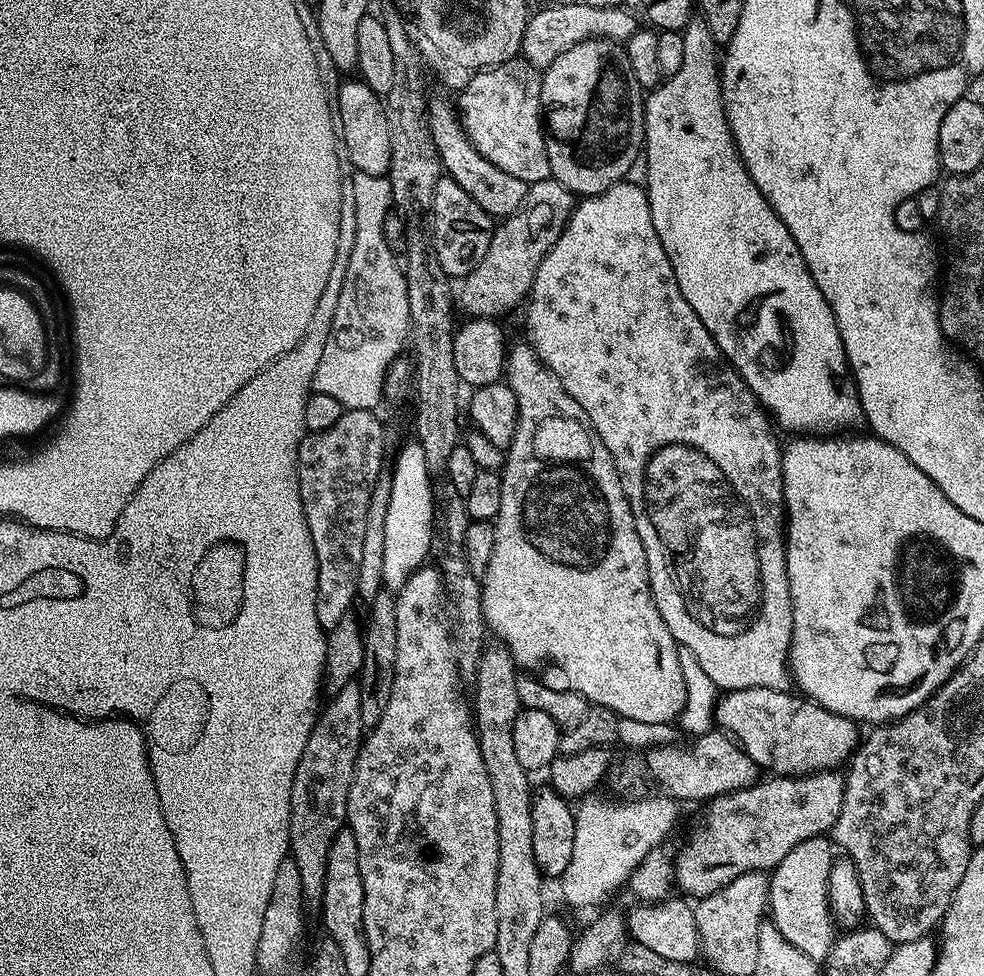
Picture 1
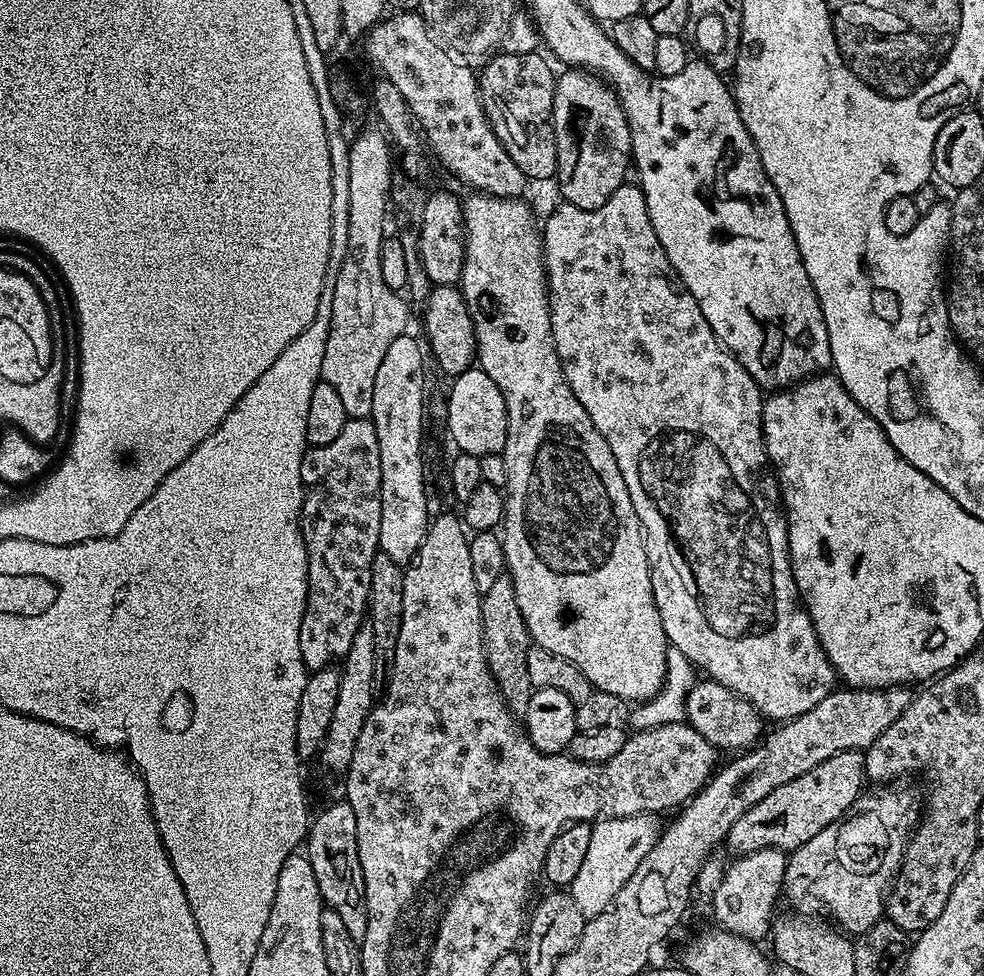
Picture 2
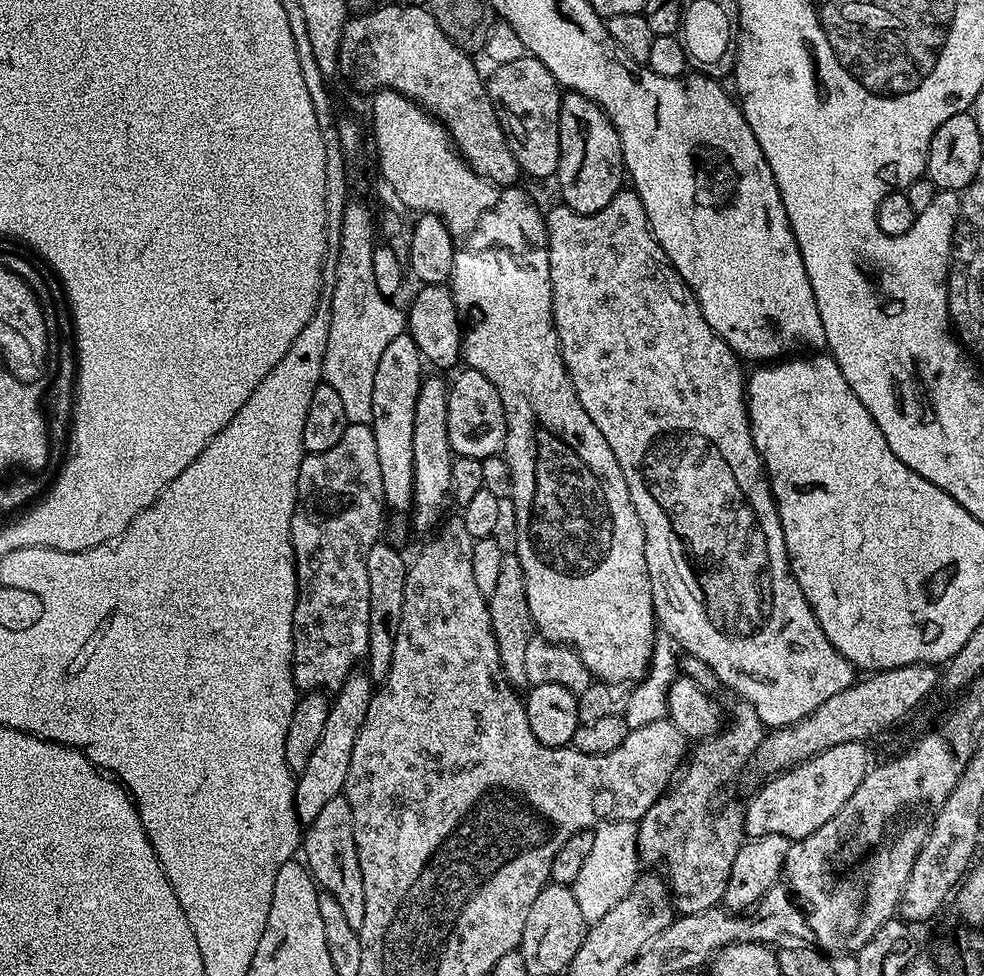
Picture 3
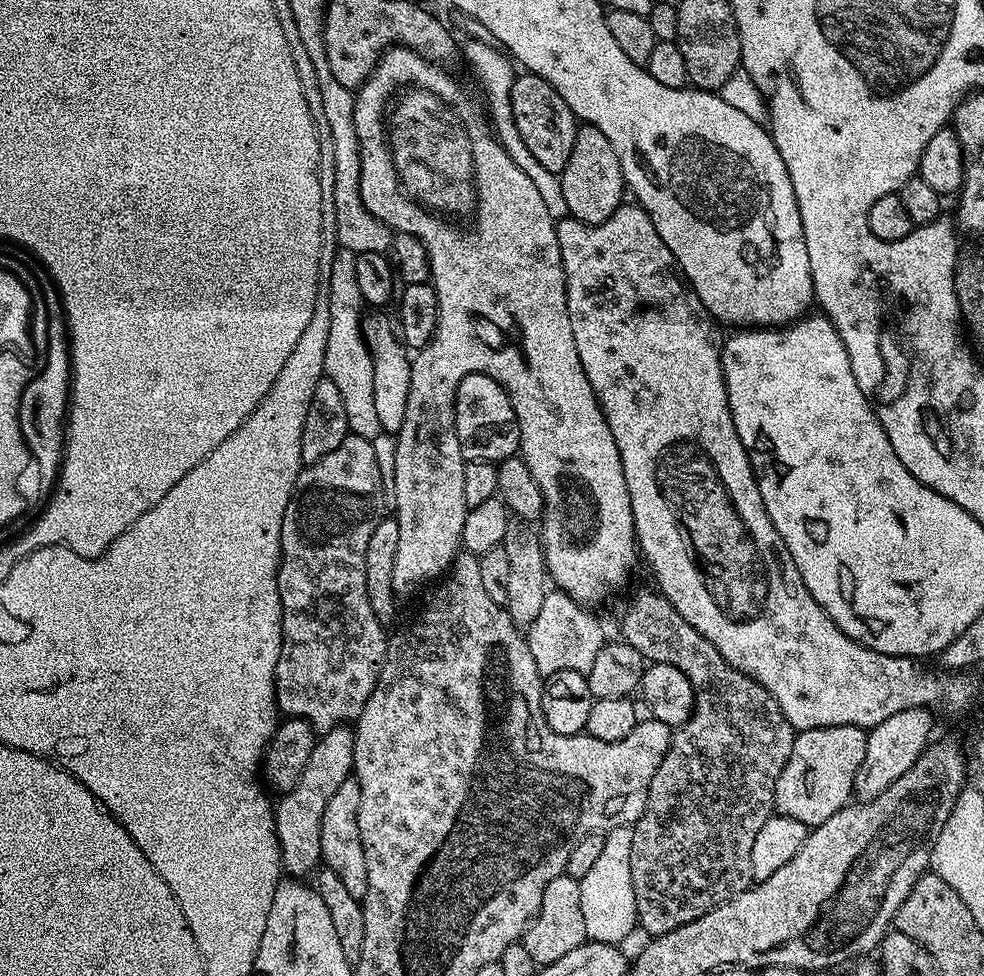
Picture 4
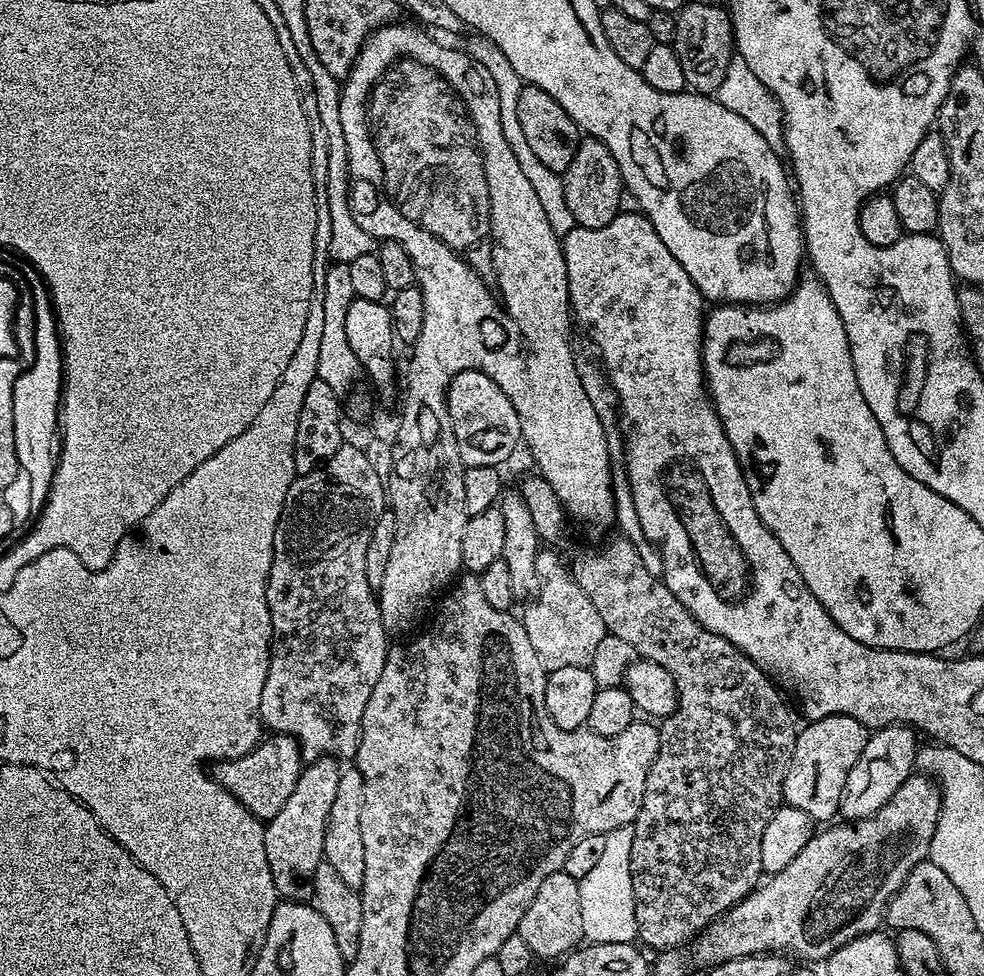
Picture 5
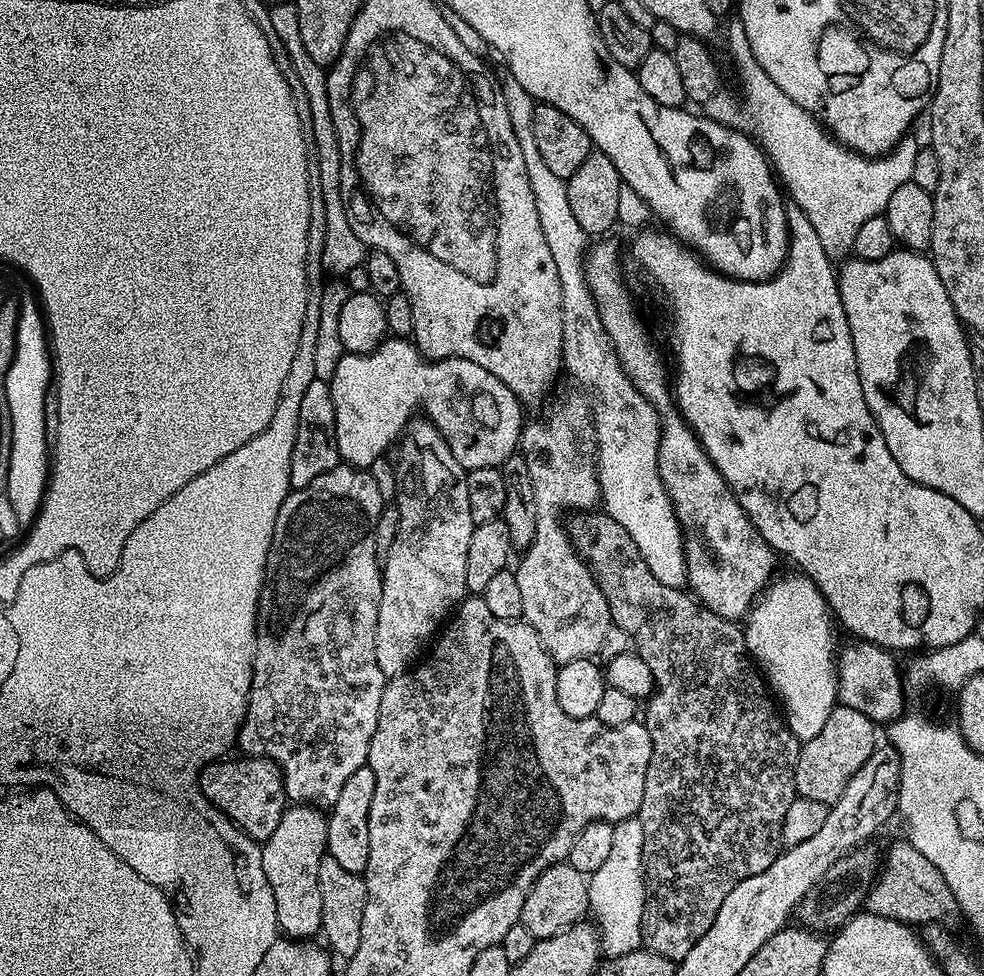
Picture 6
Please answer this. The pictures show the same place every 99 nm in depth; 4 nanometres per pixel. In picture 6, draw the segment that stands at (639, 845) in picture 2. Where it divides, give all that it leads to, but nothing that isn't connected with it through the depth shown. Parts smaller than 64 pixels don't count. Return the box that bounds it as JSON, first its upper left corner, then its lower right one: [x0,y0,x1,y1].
[588,815,644,957]

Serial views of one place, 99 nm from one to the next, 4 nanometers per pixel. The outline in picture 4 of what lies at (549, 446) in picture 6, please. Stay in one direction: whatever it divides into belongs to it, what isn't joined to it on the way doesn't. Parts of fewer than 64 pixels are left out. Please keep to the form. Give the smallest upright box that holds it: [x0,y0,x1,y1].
[526,594,606,678]

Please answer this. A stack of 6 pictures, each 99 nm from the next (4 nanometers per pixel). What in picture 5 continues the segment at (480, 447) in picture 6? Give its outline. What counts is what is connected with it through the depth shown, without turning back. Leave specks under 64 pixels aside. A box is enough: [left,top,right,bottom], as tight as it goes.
[446,370,521,468]

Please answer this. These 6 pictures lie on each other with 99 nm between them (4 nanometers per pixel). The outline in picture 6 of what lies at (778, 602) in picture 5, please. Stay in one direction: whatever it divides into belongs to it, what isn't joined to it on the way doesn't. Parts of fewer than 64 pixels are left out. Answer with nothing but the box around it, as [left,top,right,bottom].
[584,242,778,622]

